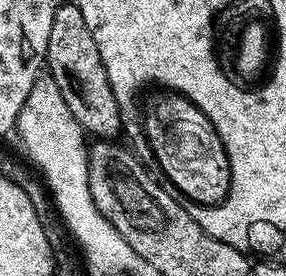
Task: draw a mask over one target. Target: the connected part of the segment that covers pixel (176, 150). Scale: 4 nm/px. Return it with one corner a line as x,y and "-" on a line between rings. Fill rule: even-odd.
171,92
166,96
168,98
161,99
155,106
159,134
151,138
151,150
163,169
162,177
187,202
196,202
198,206
218,206
231,187
231,165
225,144
201,108
194,106
182,94

